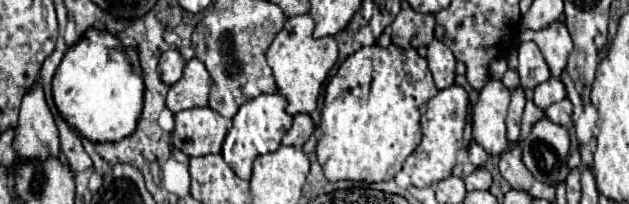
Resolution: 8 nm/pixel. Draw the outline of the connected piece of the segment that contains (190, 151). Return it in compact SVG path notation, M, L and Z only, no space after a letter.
M210 107L186 109L174 115L176 127L172 131L172 143L188 157L202 157L220 153L226 133L232 121L218 115Z

